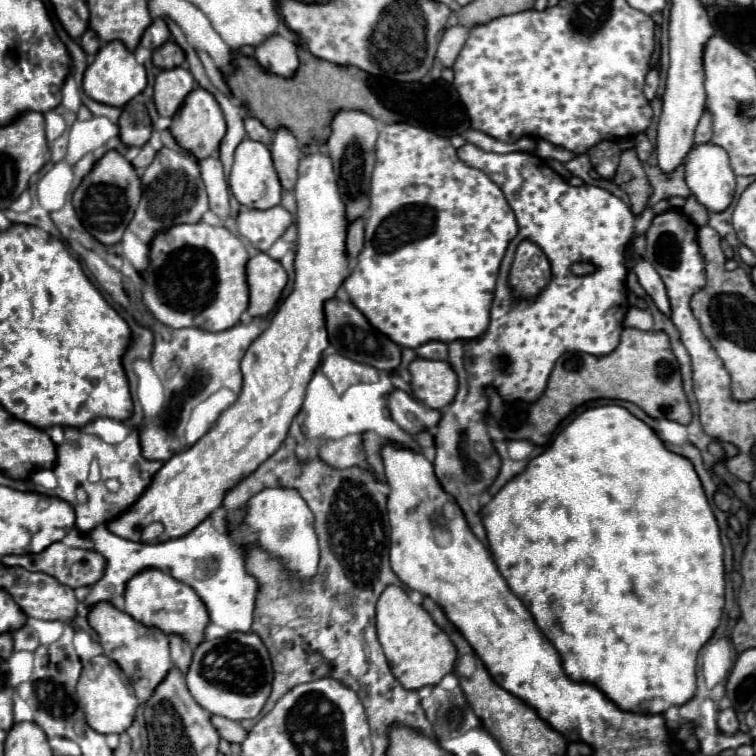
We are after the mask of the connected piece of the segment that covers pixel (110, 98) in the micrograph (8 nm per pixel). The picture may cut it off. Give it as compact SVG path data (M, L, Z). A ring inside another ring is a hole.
M109 41L101 47L101 51L97 51L95 61L87 67L85 75L83 75L83 91L105 105L111 107L123 107L125 103L129 103L135 95L139 95L147 85L147 75L145 75L145 67L139 65L135 61L133 51L129 51L121 41Z

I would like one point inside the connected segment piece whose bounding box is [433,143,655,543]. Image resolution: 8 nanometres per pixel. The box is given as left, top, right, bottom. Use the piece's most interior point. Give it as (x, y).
(585, 313)

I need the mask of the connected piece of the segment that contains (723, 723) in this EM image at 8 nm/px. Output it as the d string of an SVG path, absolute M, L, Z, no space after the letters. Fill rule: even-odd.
M729 707L729 709L723 709L723 711L719 713L717 725L719 725L719 729L721 729L723 733L727 733L727 735L733 735L733 733L737 733L737 729L739 729L739 721L737 721L737 715L735 715L733 707Z

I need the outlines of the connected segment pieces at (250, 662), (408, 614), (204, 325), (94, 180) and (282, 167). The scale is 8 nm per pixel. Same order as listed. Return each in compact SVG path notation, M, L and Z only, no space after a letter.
M231 633L225 639L203 641L193 649L191 665L185 673L187 687L193 699L211 715L221 715L233 721L253 719L261 713L273 681L271 659L267 647L255 633Z
M389 585L375 607L377 615L377 637L385 651L385 657L391 665L393 675L405 689L421 689L425 685L437 685L447 673L455 669L457 651L445 631L441 631L431 615L421 607L415 605L409 595L397 587Z
M203 221L195 225L175 225L159 233L151 243L151 263L143 275L143 303L147 309L169 327L199 327L205 331L225 331L233 327L249 305L249 285L245 263L249 261L247 247L241 237L227 227L213 227Z
M109 151L103 159L95 163L93 171L75 189L73 207L87 233L91 233L103 245L115 245L121 241L123 231L133 219L139 199L141 199L141 181L135 175L133 165L117 151Z
M279 129L275 131L275 137L269 149L273 155L273 163L275 163L275 171L279 175L281 187L285 191L291 191L297 183L297 165L301 157L301 147L297 139L287 129Z

